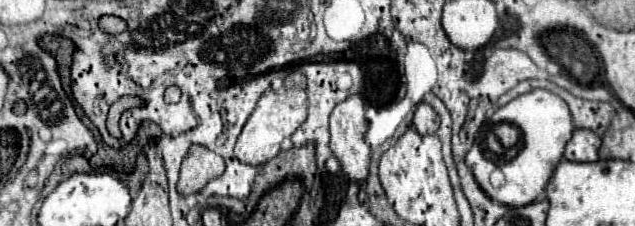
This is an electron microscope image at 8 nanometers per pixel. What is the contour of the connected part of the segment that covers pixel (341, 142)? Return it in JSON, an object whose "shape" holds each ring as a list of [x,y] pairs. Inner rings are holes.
{"shape":[[[351,95],[335,105],[331,113],[331,151],[355,183],[363,183],[369,173],[369,143],[365,131],[367,119],[361,95]]]}

